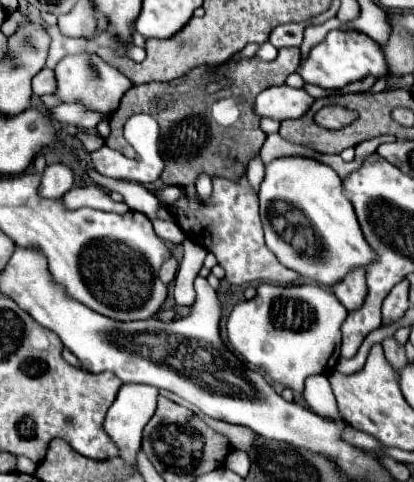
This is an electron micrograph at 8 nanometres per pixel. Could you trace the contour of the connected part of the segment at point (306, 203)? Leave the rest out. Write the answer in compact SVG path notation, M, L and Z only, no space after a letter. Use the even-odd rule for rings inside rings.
M278 158L266 166L266 176L260 184L258 196L266 246L274 252L282 266L298 272L302 278L322 286L334 286L352 270L376 262L376 252L364 240L354 208L342 194L342 180L330 166L310 158Z

